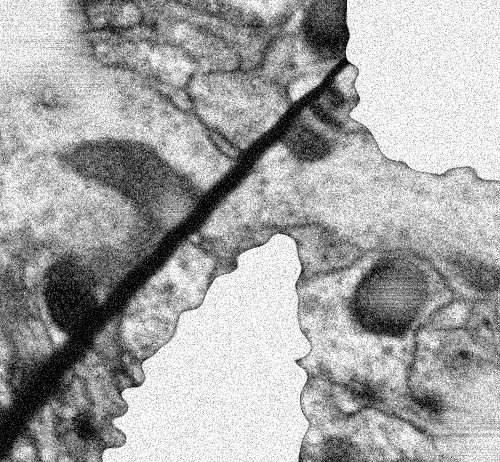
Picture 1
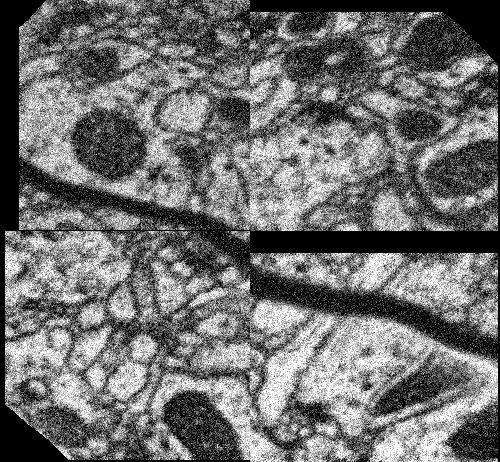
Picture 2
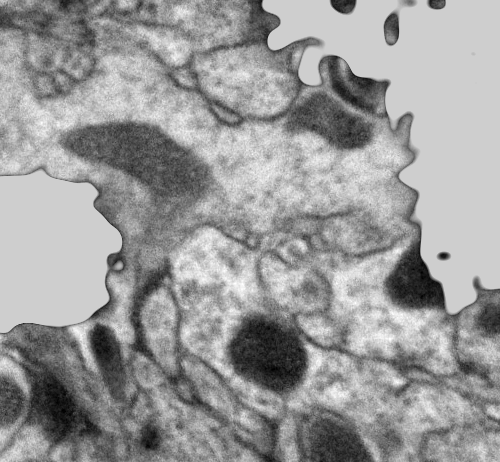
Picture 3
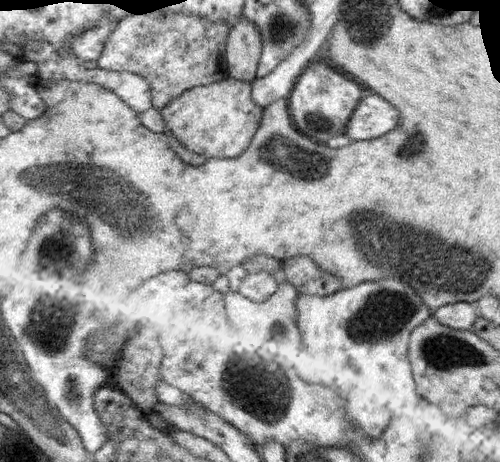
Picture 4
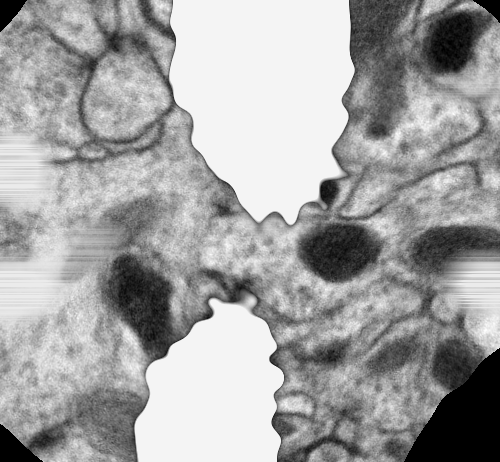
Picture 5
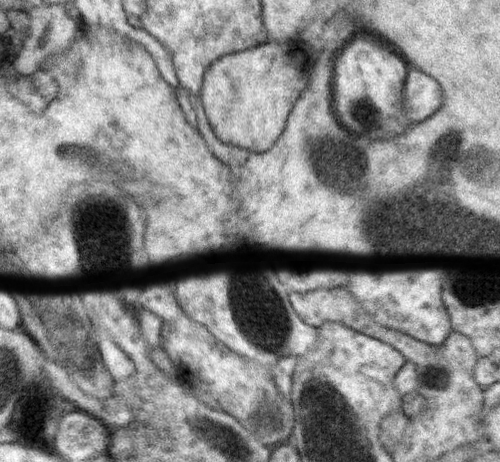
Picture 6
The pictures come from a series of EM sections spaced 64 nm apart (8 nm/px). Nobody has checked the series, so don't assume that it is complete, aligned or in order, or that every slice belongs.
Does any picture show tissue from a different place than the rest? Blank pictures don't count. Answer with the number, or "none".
2

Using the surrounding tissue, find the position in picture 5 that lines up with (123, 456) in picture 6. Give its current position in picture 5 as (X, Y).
(358, 443)

